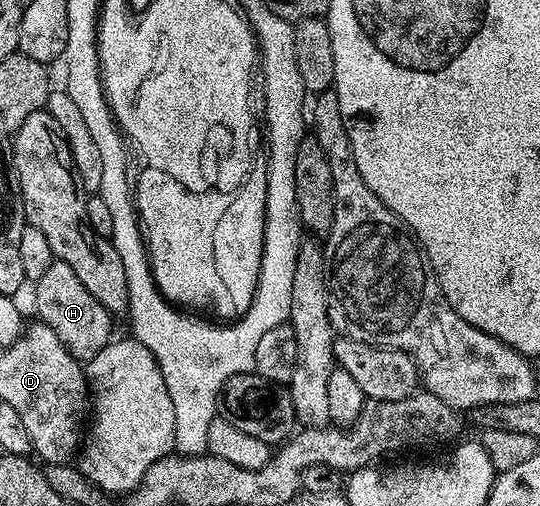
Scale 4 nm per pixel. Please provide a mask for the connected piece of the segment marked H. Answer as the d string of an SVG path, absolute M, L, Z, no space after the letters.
M53 260L50 268L46 268L44 275L35 282L34 290L36 290L36 310L40 313L37 314L39 321L51 328L54 336L62 340L64 347L77 360L98 356L98 352L102 352L102 348L106 348L106 344L113 341L113 315L109 314L106 308L102 308L102 304L98 304L98 300L90 296L90 292L86 292L86 287L82 285L82 280L78 280L78 276L74 276L70 264Z

